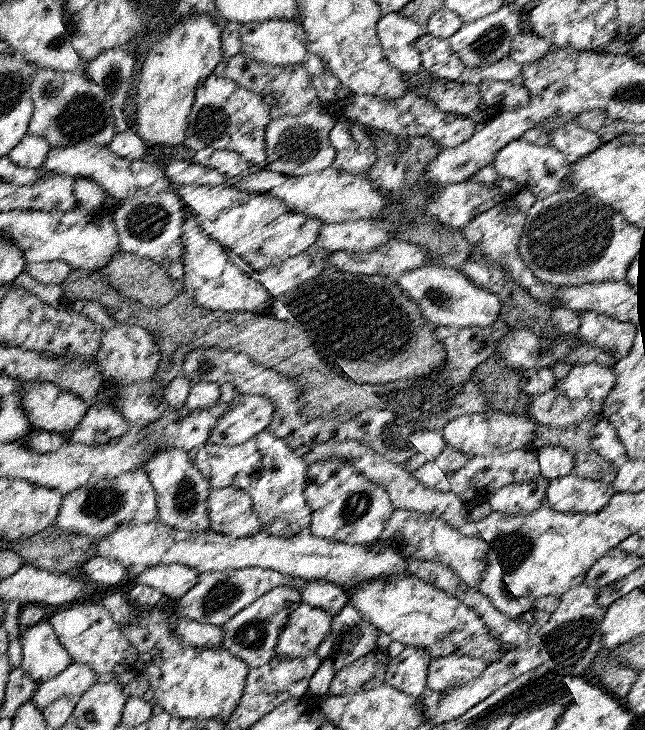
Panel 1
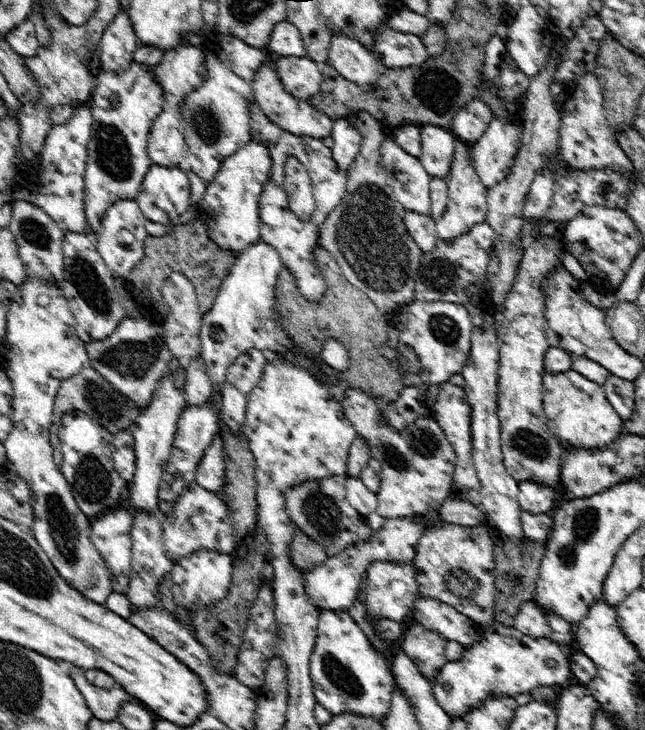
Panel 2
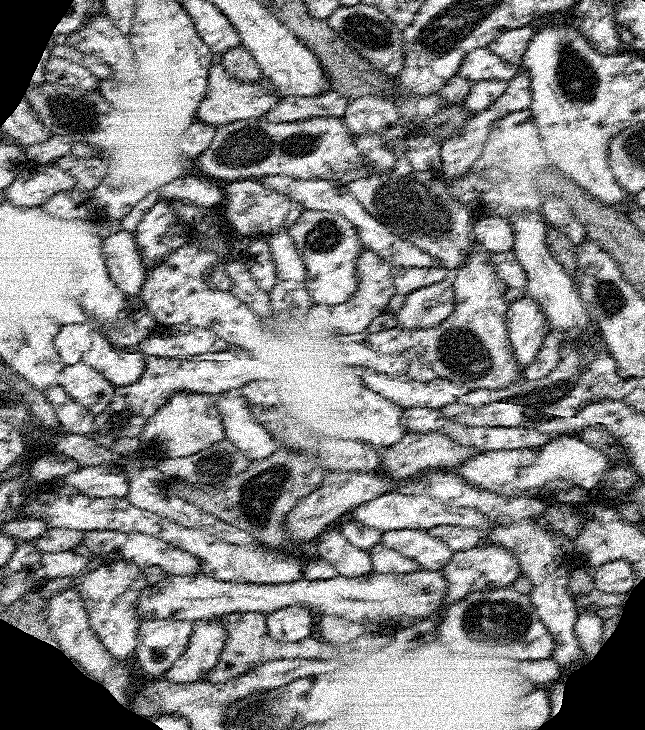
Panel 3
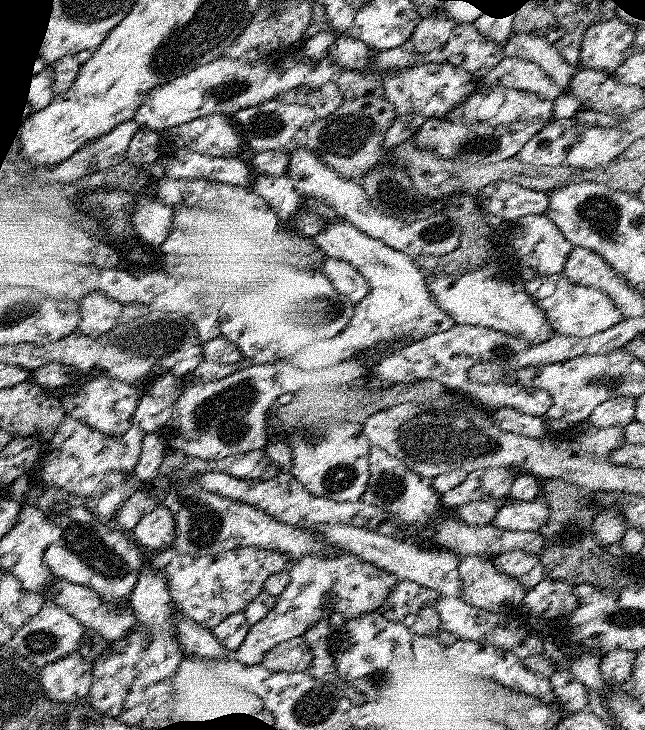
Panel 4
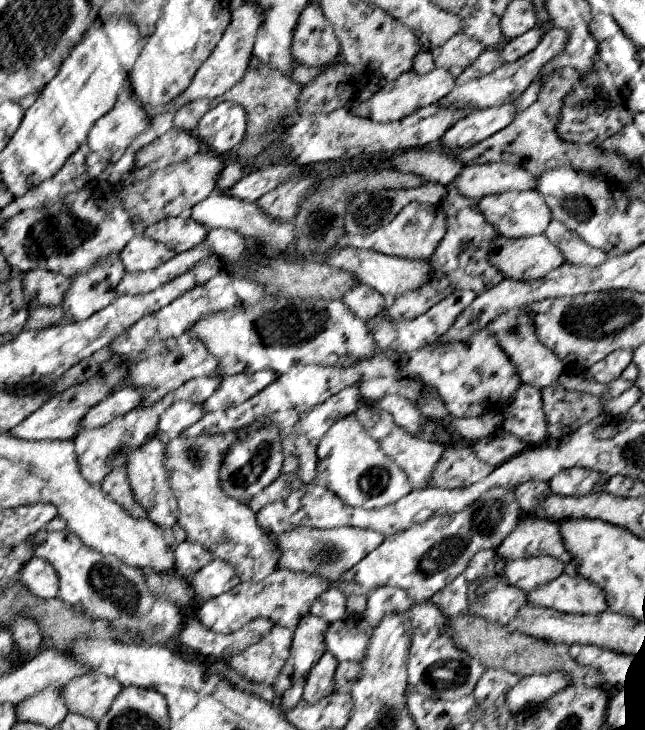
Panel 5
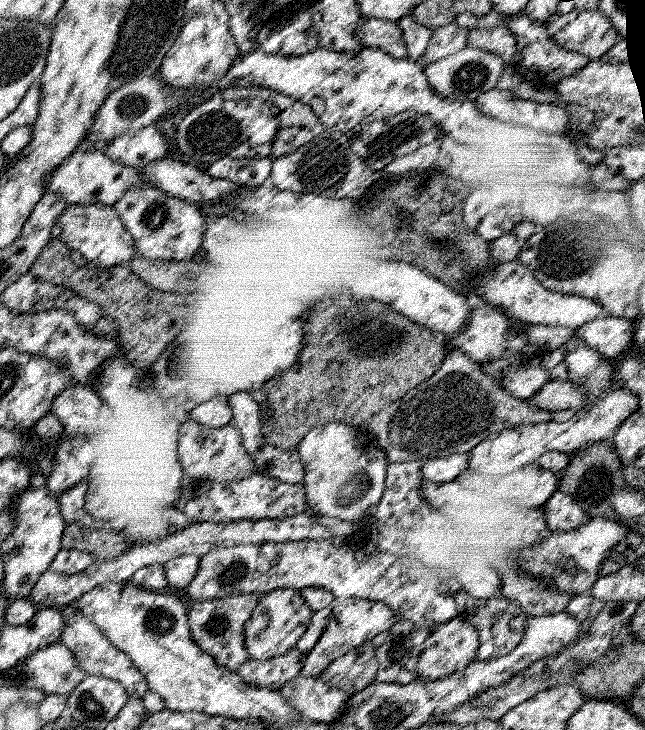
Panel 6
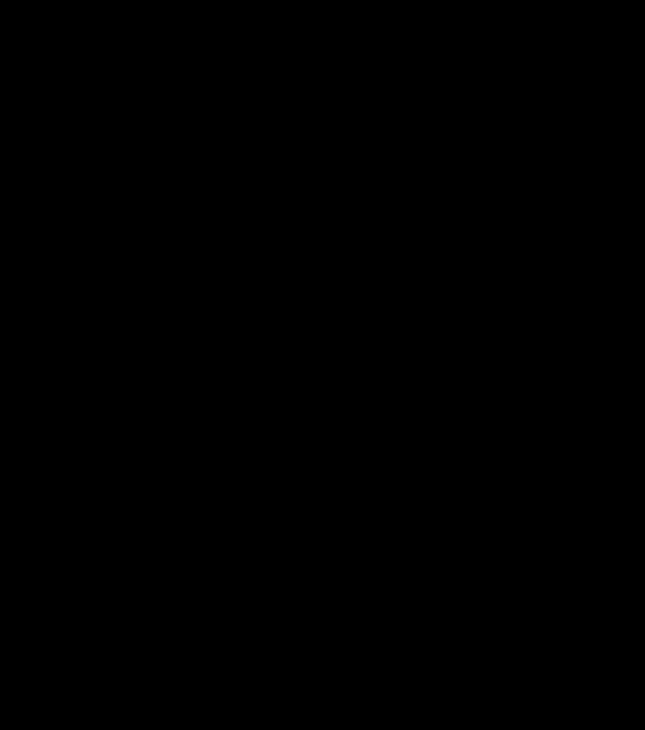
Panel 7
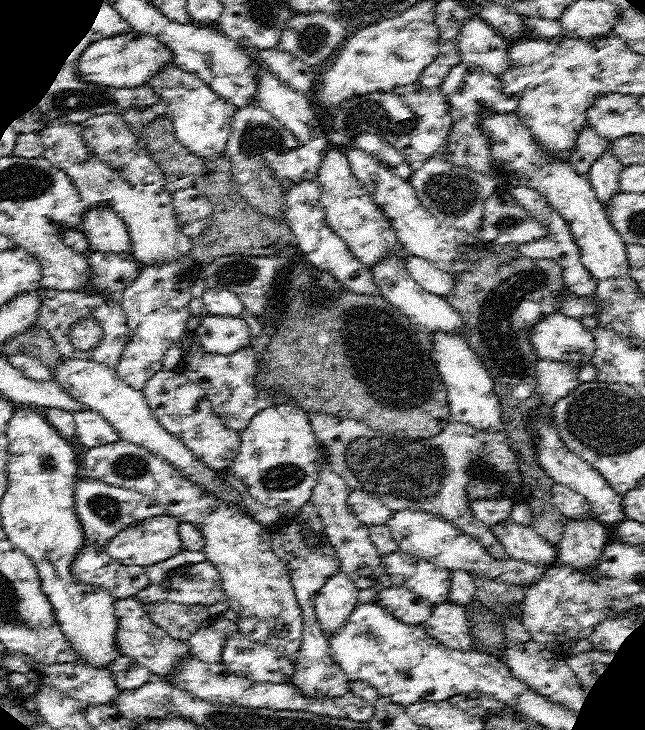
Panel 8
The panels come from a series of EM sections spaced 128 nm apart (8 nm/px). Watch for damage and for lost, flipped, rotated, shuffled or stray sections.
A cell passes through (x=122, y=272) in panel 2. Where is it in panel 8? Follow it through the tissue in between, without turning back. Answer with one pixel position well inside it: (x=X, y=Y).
(x=557, y=245)

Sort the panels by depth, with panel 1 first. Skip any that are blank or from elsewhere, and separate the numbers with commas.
1, 8, 6, 2, 4, 5, 3

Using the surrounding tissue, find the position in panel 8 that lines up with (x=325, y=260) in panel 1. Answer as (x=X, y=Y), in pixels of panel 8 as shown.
(x=402, y=295)

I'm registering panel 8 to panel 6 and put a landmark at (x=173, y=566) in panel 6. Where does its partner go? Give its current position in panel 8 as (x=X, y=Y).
(x=95, y=429)

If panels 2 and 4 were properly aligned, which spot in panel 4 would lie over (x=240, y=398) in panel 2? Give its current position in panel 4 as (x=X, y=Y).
(x=319, y=263)

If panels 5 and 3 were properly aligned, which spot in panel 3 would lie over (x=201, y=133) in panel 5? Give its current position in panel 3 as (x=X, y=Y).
(x=317, y=628)

